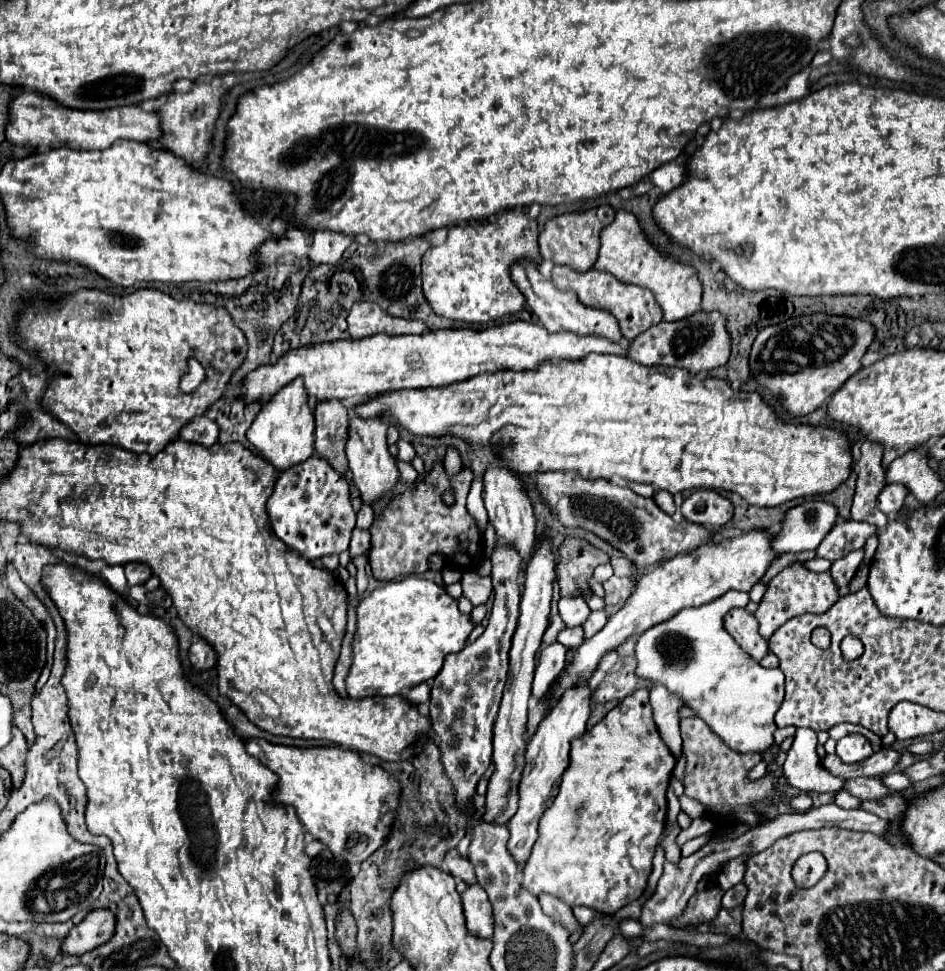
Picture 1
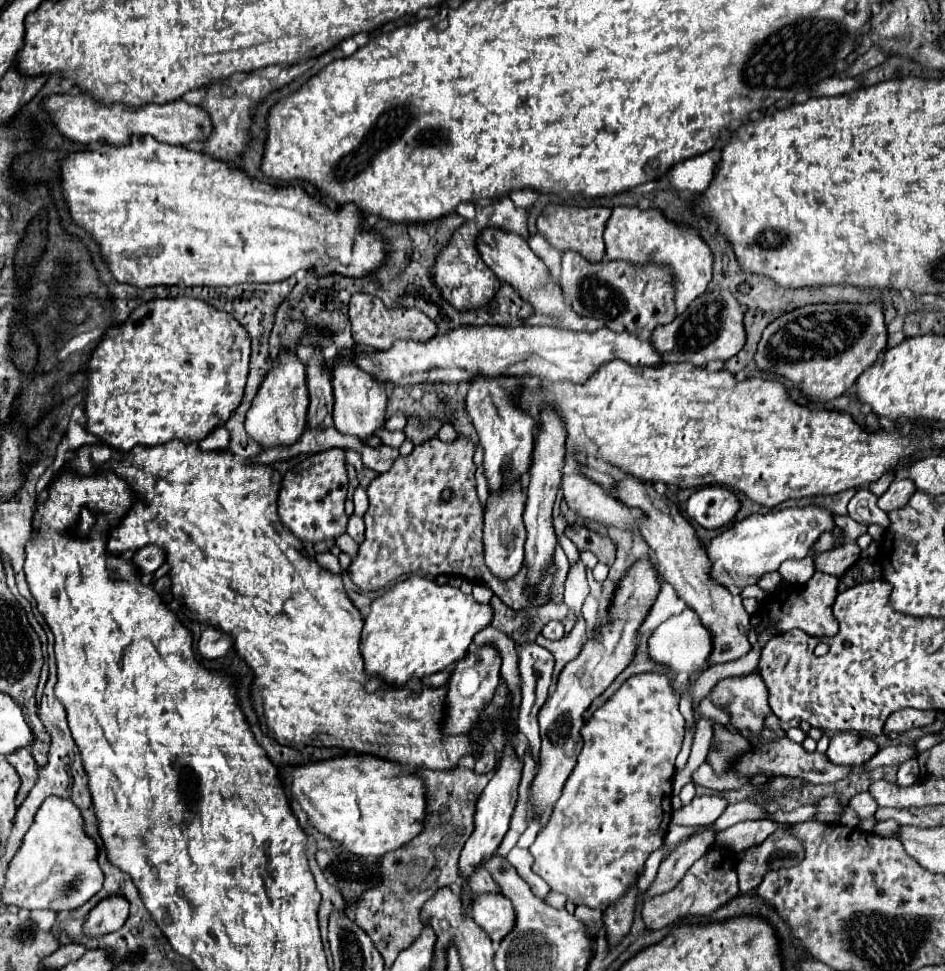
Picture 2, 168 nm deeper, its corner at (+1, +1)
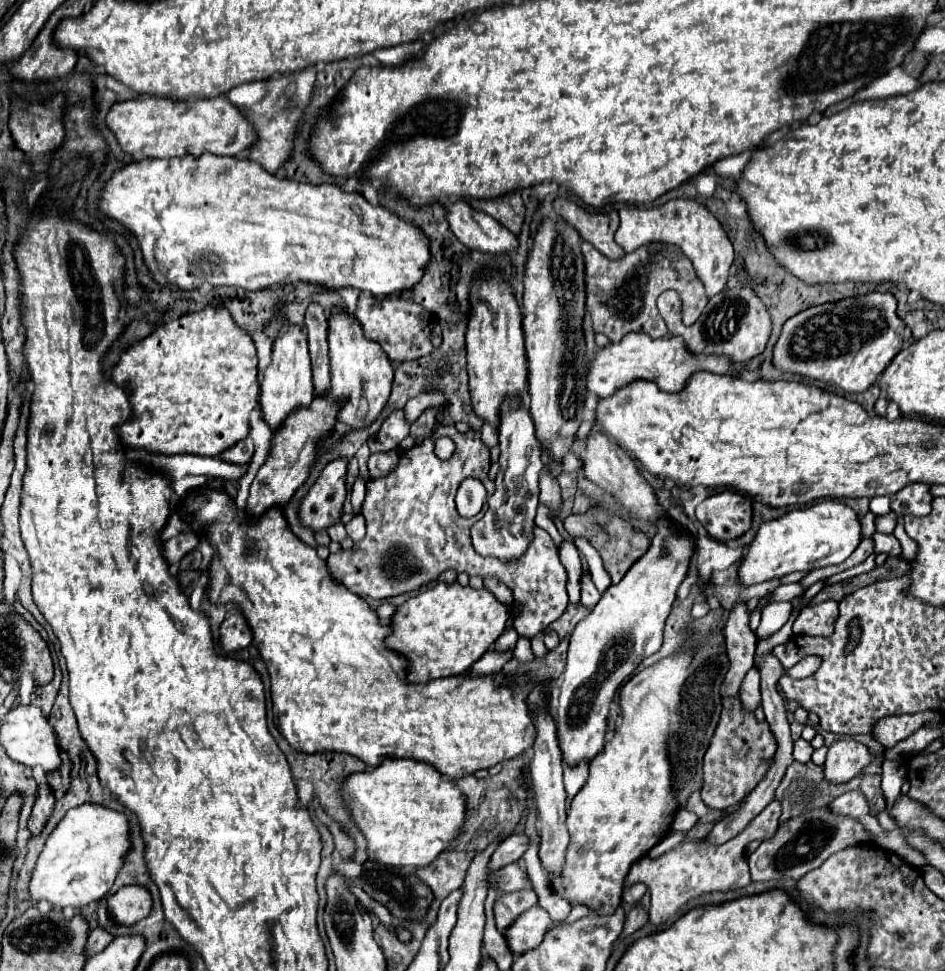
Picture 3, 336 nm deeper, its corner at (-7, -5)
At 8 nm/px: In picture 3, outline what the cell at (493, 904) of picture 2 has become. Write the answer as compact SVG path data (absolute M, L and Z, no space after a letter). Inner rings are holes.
M538 905L530 907L506 931L506 941L508 941L510 951L514 955L520 955L526 949L536 949L542 943L544 933L546 929L550 929L550 925L552 925L552 919L542 907Z

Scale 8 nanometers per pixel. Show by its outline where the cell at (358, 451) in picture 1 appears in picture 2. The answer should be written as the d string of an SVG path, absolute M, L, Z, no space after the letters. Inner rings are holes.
M342 363L332 373L334 381L334 427L342 435L354 435L358 439L372 437L386 423L386 385L378 383L372 375L366 375L354 363Z

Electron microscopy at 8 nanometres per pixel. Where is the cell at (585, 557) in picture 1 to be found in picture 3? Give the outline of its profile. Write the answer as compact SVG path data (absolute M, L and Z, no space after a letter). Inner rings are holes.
M596 503L592 509L588 509L584 515L568 515L564 521L564 529L572 537L586 537L600 553L604 561L604 569L610 573L612 583L618 583L626 571L648 551L648 537L640 531L634 529L626 519L618 519L610 515L600 503Z

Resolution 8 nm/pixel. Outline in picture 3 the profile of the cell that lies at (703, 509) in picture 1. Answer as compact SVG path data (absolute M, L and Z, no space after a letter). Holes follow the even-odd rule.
M738 491L716 493L696 507L696 519L718 541L738 539L752 525L752 499Z

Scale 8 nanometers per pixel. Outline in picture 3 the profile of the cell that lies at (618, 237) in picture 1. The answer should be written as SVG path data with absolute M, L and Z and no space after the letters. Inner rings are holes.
M672 199L652 209L638 207L620 209L620 227L616 231L616 243L626 253L630 253L652 241L678 245L684 251L684 255L694 263L696 275L702 279L708 297L714 297L726 287L728 269L734 261L734 249L720 221L704 205L696 203L694 199Z

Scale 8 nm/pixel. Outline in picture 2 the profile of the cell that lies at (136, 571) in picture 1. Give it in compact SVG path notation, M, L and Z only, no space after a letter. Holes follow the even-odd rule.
M156 545L142 547L140 551L134 553L132 563L136 565L136 569L140 571L142 577L148 577L164 563L164 551L160 547L156 547Z

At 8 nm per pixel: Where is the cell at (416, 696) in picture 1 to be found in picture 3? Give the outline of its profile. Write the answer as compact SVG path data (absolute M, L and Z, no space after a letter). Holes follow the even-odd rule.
M490 649L482 659L478 659L472 669L470 669L470 675L486 675L486 673L496 673L504 667L506 661L512 659L512 651L508 653L502 653L502 651L496 651L496 649Z

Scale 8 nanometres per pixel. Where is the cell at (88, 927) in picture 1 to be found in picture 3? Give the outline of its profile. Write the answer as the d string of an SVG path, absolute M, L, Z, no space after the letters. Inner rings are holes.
M140 885L122 887L108 899L108 911L112 919L120 925L132 925L144 919L152 909L152 897L148 889Z

